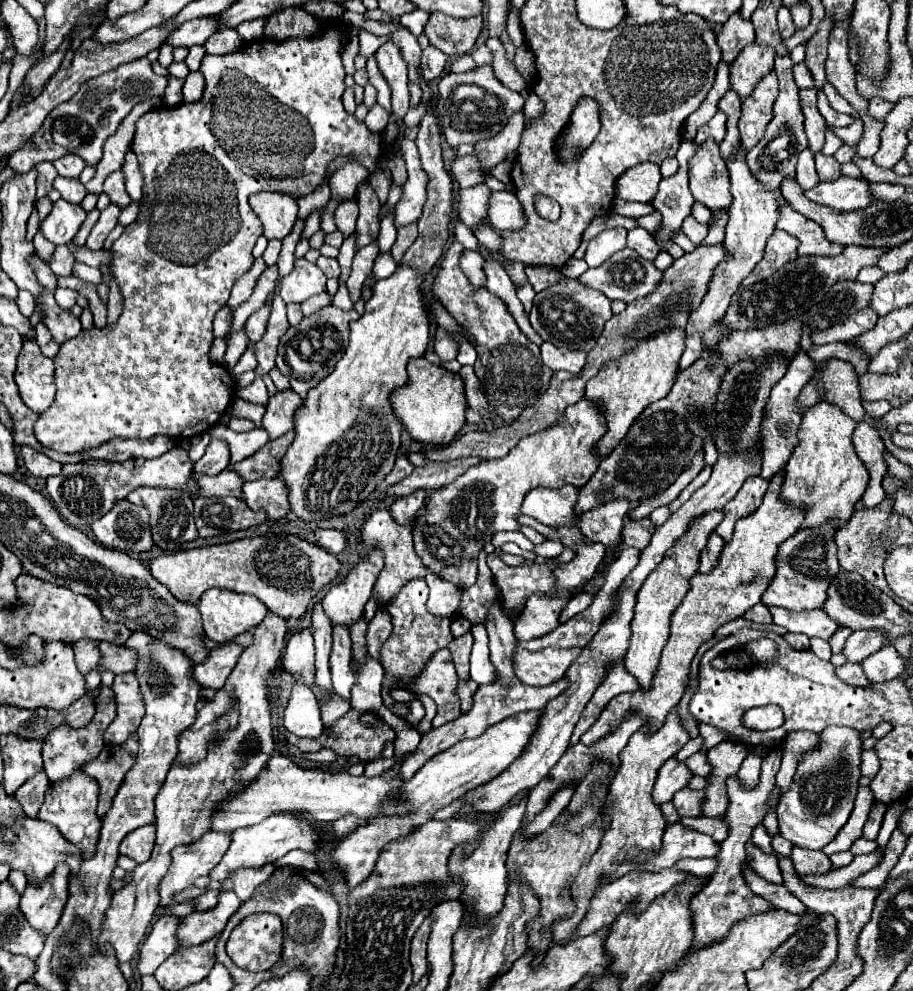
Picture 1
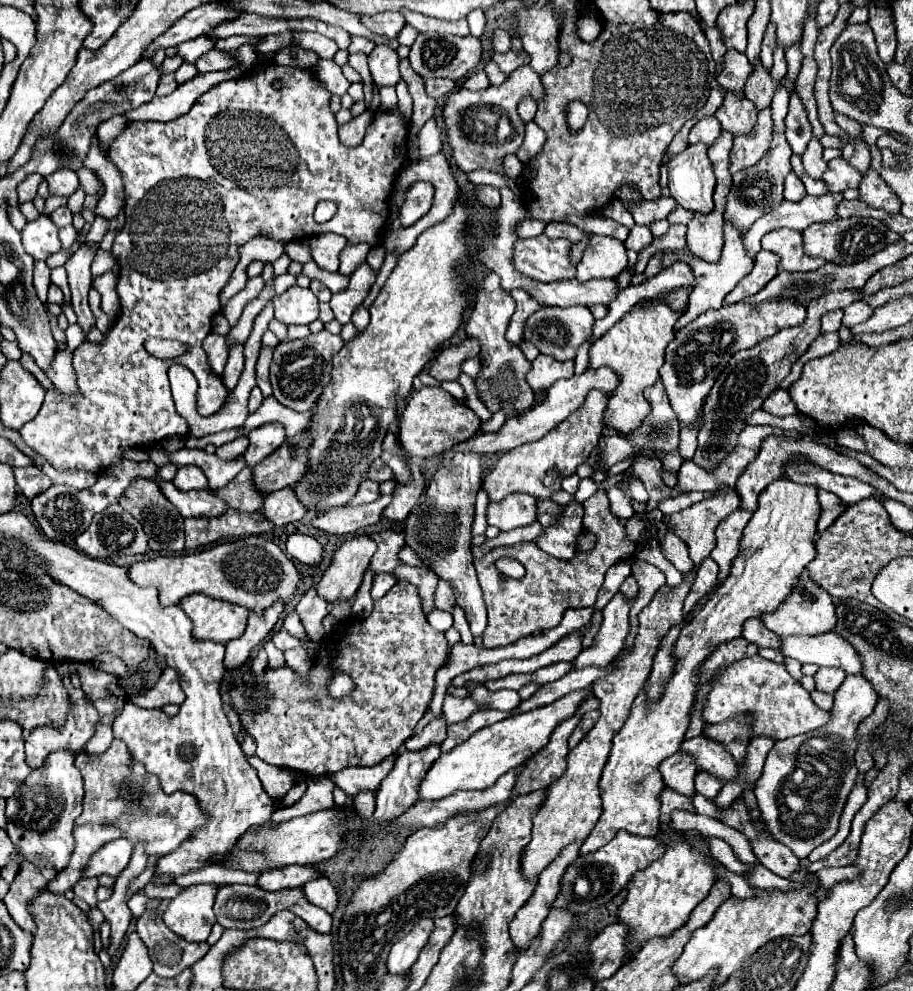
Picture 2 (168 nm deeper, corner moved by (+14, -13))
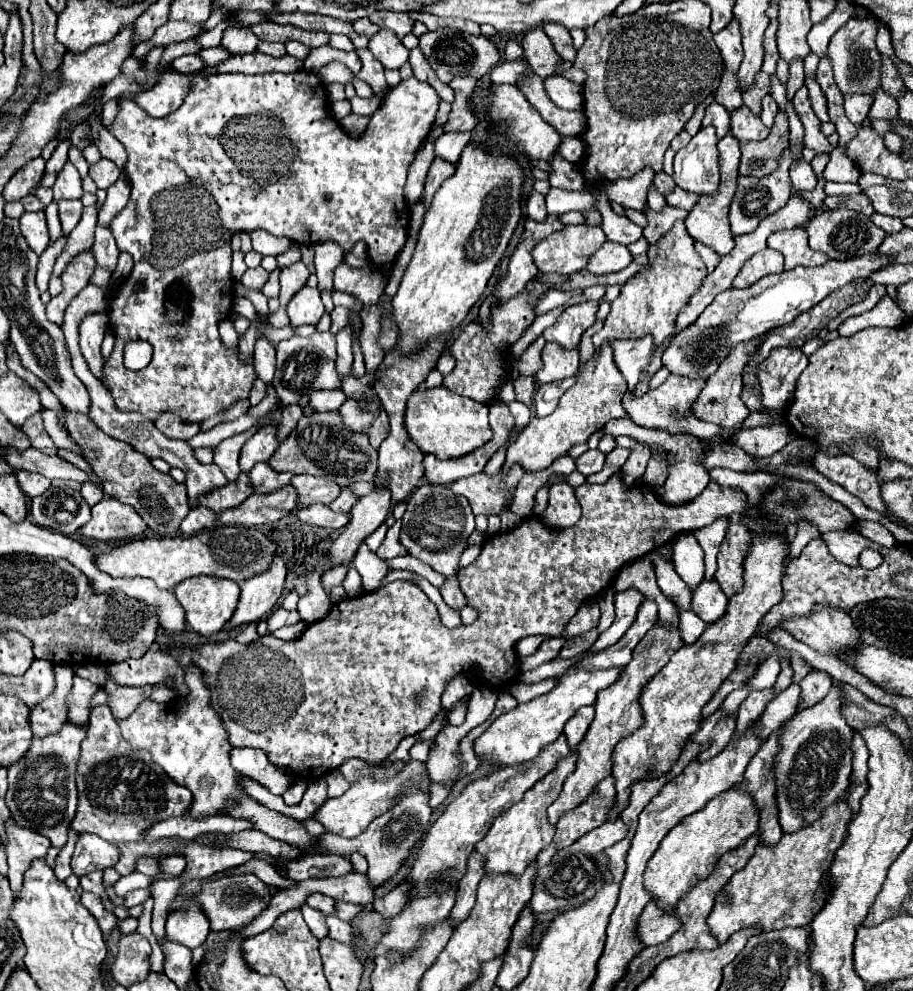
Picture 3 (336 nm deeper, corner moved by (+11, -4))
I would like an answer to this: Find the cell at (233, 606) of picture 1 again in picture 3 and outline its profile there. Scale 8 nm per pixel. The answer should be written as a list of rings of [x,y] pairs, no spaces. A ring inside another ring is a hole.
[[[191,577],[185,579],[183,583],[179,583],[175,587],[175,595],[179,599],[179,603],[183,605],[183,609],[187,611],[187,625],[189,629],[197,631],[199,635],[213,635],[217,631],[223,629],[223,625],[233,617],[235,609],[237,609],[237,601],[241,597],[239,585],[229,581],[229,579],[219,579],[219,577]]]

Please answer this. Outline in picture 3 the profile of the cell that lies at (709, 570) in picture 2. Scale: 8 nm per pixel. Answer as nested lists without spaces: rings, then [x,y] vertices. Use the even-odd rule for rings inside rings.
[[[703,579],[693,589],[691,611],[707,623],[711,623],[713,619],[719,619],[725,613],[725,603],[727,603],[727,597],[721,591],[717,579]]]

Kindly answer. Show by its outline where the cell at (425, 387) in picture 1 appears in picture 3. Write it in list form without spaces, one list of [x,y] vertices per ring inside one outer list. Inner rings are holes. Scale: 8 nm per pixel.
[[[445,387],[423,389],[423,391],[415,391],[407,399],[405,429],[411,437],[411,441],[423,453],[433,453],[439,459],[461,457],[461,455],[481,447],[481,443],[487,443],[487,439],[491,439],[487,415],[489,415],[489,409],[483,403],[461,397]]]

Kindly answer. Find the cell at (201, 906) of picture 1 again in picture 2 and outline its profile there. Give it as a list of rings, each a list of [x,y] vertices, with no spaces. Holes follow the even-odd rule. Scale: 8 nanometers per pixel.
[[[200,884],[184,888],[170,900],[162,914],[164,924],[180,938],[188,942],[204,942],[216,924],[212,904],[218,892],[218,884]]]

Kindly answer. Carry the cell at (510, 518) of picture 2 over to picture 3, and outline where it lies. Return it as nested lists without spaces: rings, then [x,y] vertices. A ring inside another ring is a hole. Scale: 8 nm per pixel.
[[[513,467],[505,479],[501,479],[501,473],[495,477],[487,477],[483,473],[459,479],[457,483],[451,483],[451,491],[457,491],[457,495],[465,495],[469,499],[469,505],[475,515],[501,515],[509,511],[509,505],[513,501],[513,493],[517,483],[523,477],[521,467]]]

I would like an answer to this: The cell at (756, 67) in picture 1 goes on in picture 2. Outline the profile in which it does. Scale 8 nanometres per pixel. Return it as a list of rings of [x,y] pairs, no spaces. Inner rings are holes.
[[[726,90],[724,102],[716,112],[716,118],[722,124],[722,130],[730,132],[732,136],[750,134],[754,128],[754,120],[758,116],[758,110],[748,98],[736,98],[734,92]]]

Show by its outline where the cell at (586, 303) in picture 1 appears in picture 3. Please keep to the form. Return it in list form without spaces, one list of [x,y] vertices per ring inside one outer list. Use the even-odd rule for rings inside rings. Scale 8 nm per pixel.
[[[585,301],[581,305],[569,305],[557,317],[555,325],[551,325],[549,329],[543,331],[543,337],[551,343],[559,343],[565,349],[575,349],[579,345],[583,331],[595,323],[597,307],[599,307],[597,301]]]

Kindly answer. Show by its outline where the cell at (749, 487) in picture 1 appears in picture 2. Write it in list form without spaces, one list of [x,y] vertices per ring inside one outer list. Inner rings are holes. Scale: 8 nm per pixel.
[[[736,510],[716,528],[716,548],[712,550],[710,558],[714,558],[716,564],[720,566],[720,582],[730,574],[732,560],[738,556],[742,530],[746,528],[750,516],[752,512]]]

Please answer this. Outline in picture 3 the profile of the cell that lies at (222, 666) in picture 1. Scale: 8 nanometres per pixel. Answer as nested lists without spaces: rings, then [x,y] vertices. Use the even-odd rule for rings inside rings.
[[[107,681],[105,691],[109,693],[109,707],[113,711],[113,717],[123,719],[123,717],[131,715],[137,709],[137,705],[151,695],[153,687],[151,685],[145,685],[145,687],[121,687],[121,685],[113,683],[113,681]]]

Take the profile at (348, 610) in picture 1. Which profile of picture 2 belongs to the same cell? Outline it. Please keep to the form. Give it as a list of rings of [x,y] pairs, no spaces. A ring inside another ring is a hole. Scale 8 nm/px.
[[[360,534],[344,542],[334,552],[330,566],[316,584],[318,594],[328,602],[352,600],[374,552],[376,544],[368,534]]]

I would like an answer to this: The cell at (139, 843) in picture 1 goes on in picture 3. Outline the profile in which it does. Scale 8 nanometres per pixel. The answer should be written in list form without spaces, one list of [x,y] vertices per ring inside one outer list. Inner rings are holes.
[[[81,833],[81,839],[75,845],[71,867],[77,877],[93,873],[95,869],[107,869],[115,867],[119,861],[121,851],[117,845],[101,839],[99,835],[91,833]]]

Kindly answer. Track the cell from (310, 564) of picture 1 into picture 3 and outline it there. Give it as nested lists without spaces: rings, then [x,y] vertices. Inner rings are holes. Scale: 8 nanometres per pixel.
[[[213,527],[213,531],[205,531],[193,537],[151,537],[129,541],[111,553],[103,553],[97,557],[101,571],[113,577],[149,577],[155,579],[157,587],[173,589],[181,581],[197,575],[211,575],[231,579],[235,583],[243,583],[255,575],[261,575],[273,565],[273,557],[277,555],[277,545],[263,535],[255,527]]]

